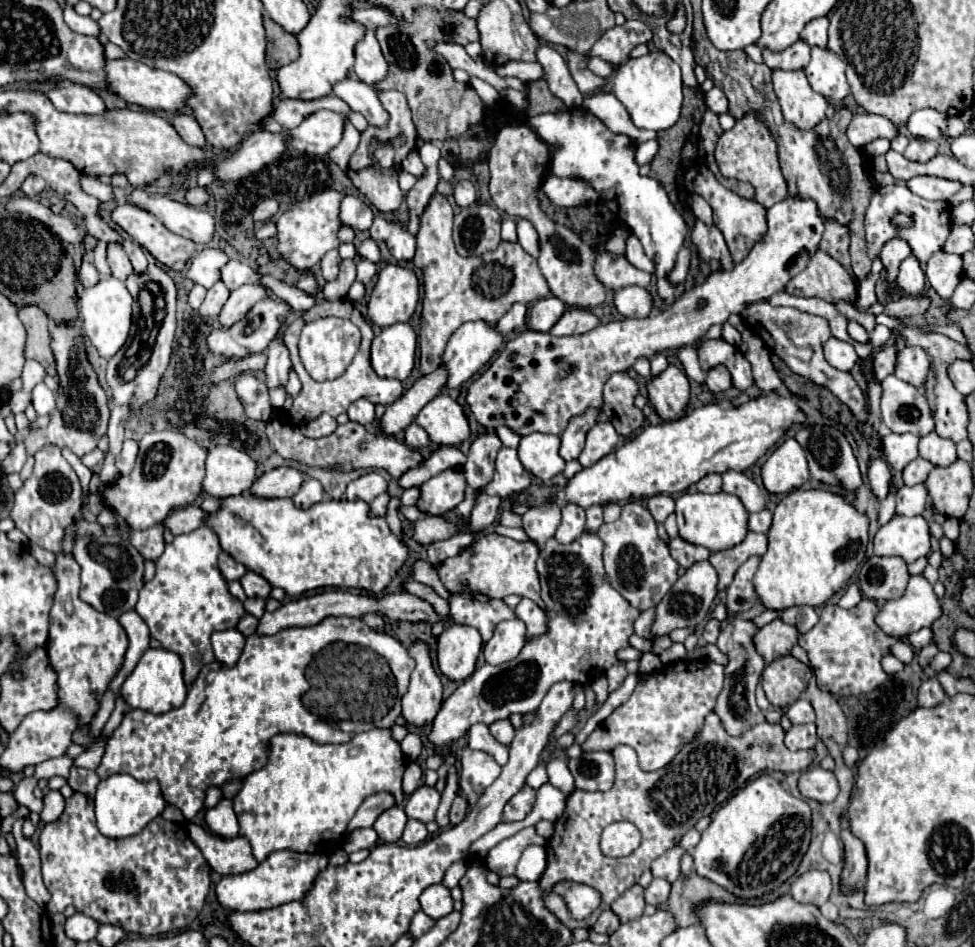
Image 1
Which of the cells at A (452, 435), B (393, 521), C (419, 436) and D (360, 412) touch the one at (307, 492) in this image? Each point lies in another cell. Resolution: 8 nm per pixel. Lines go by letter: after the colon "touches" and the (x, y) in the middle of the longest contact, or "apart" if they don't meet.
A: apart
B: apart
C: apart
D: apart

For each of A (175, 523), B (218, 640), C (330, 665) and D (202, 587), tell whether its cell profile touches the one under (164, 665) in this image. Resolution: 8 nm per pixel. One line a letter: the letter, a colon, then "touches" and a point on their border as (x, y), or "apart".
A: apart
B: apart
C: touches (161, 713)
D: touches (181, 663)

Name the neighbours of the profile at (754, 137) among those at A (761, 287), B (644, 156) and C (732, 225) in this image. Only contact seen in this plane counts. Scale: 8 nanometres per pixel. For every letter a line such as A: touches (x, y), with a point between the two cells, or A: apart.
A: touches (777, 202)
B: apart
C: touches (760, 204)

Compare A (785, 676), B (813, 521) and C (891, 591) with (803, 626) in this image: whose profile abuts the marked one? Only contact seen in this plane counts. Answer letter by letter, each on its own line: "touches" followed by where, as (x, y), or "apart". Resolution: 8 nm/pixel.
A: apart
B: touches (799, 605)
C: apart

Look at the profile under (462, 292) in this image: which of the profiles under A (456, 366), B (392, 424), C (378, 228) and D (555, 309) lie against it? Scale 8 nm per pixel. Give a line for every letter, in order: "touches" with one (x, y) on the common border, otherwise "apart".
A: touches (458, 327)
B: touches (431, 371)
C: touches (416, 246)
D: touches (540, 298)

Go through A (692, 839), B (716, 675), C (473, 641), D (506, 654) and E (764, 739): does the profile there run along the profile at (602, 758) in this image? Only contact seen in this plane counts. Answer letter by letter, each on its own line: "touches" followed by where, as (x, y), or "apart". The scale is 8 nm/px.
A: apart
B: touches (598, 750)
C: apart
D: apart
E: touches (610, 787)

